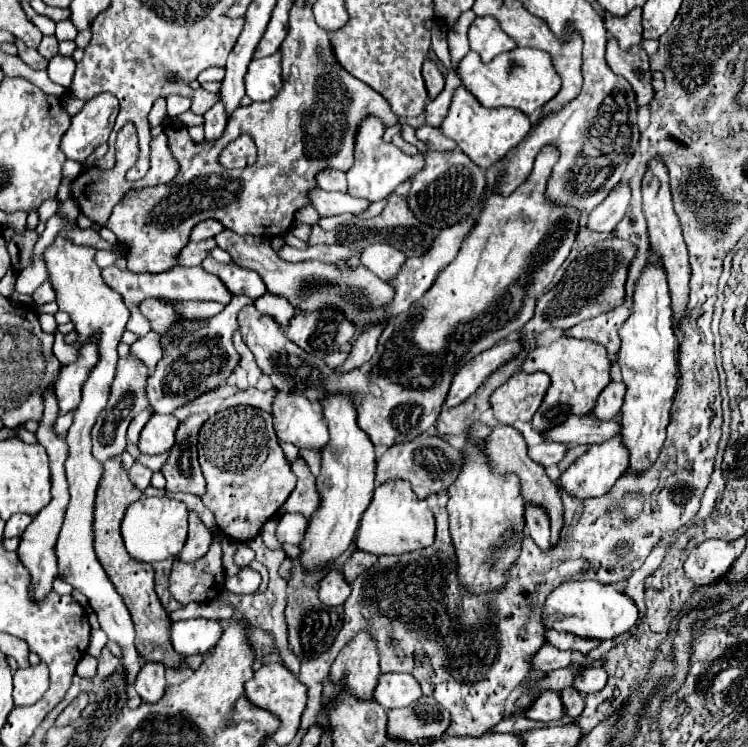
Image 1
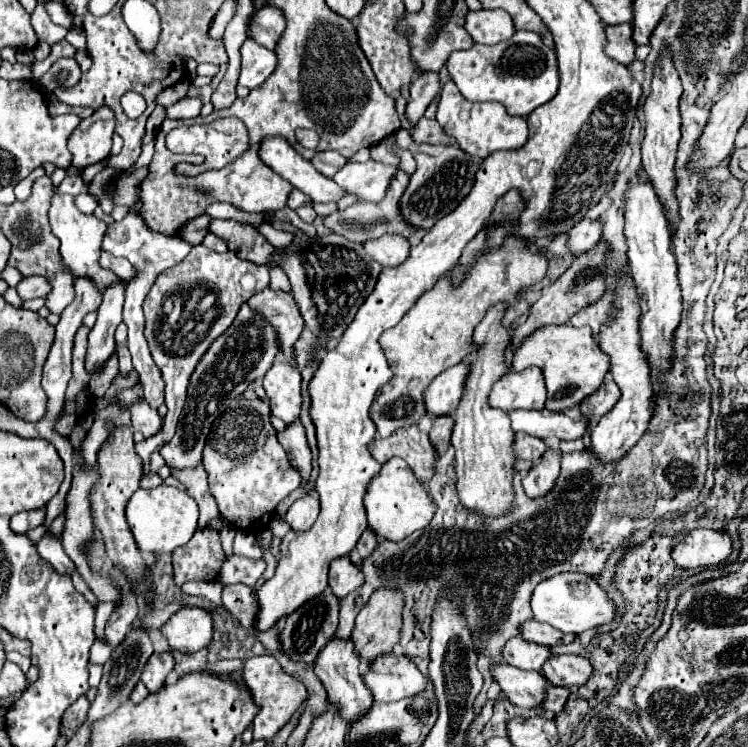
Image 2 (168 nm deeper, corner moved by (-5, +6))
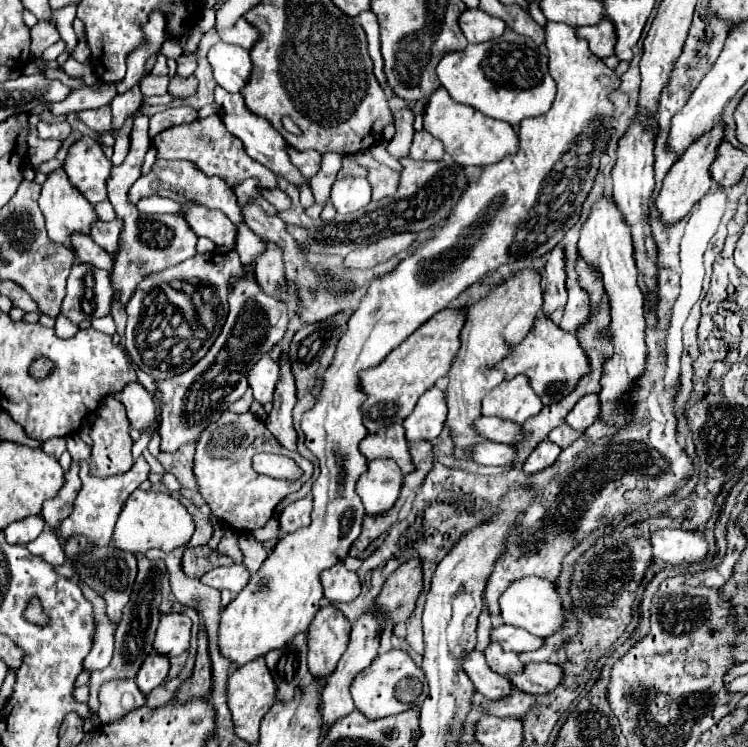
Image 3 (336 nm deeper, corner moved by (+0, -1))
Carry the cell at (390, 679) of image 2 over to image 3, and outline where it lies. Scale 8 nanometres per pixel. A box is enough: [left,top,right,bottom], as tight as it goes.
[350,649,422,719]

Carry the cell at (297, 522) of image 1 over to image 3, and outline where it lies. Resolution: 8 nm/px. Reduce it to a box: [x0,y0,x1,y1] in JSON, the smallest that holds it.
[266,497,312,547]

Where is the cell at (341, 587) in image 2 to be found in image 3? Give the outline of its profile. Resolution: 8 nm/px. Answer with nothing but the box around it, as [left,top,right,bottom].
[322,563,360,603]

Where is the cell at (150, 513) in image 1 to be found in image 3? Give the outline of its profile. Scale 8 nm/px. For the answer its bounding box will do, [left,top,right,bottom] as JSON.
[112,489,194,553]

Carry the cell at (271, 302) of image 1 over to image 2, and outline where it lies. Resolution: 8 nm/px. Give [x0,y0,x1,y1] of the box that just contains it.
[269,266,291,292]

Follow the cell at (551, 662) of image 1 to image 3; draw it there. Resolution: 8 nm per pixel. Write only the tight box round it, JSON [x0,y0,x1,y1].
[484,643,524,677]

